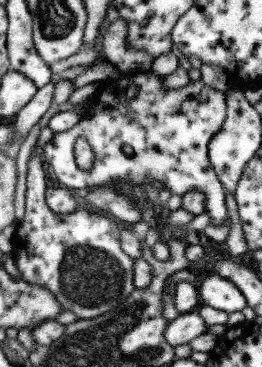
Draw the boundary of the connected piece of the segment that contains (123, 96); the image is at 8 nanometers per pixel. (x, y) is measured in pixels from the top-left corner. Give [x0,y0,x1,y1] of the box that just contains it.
[41,71,228,225]

